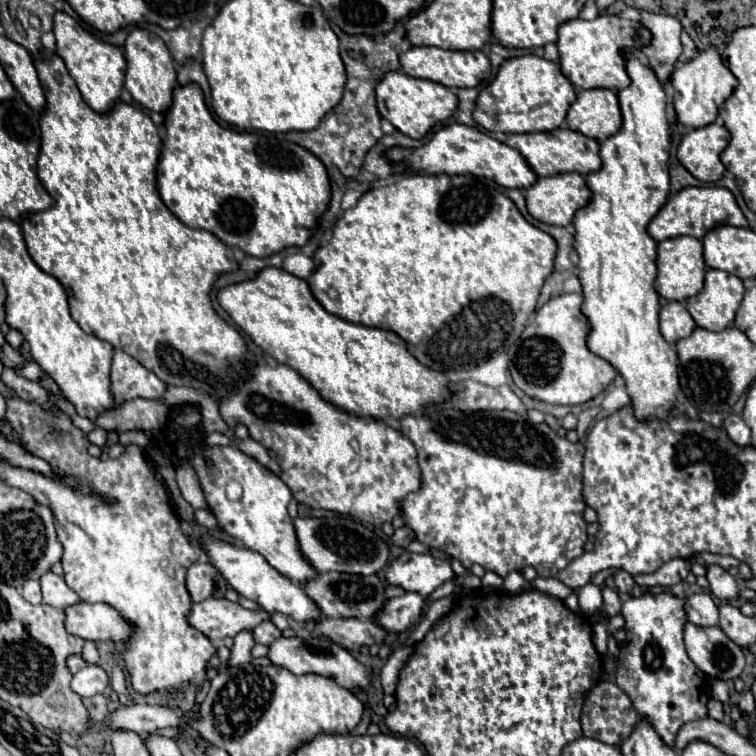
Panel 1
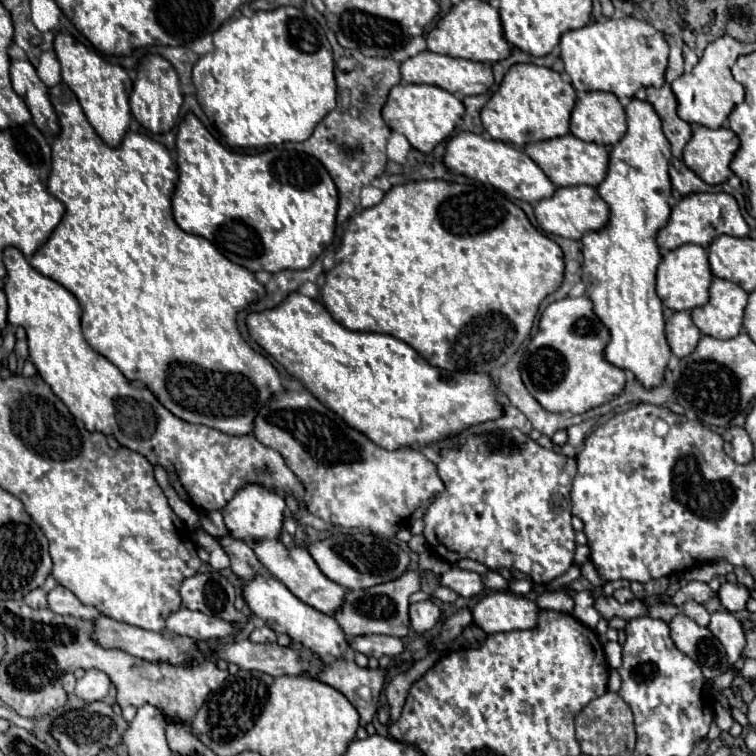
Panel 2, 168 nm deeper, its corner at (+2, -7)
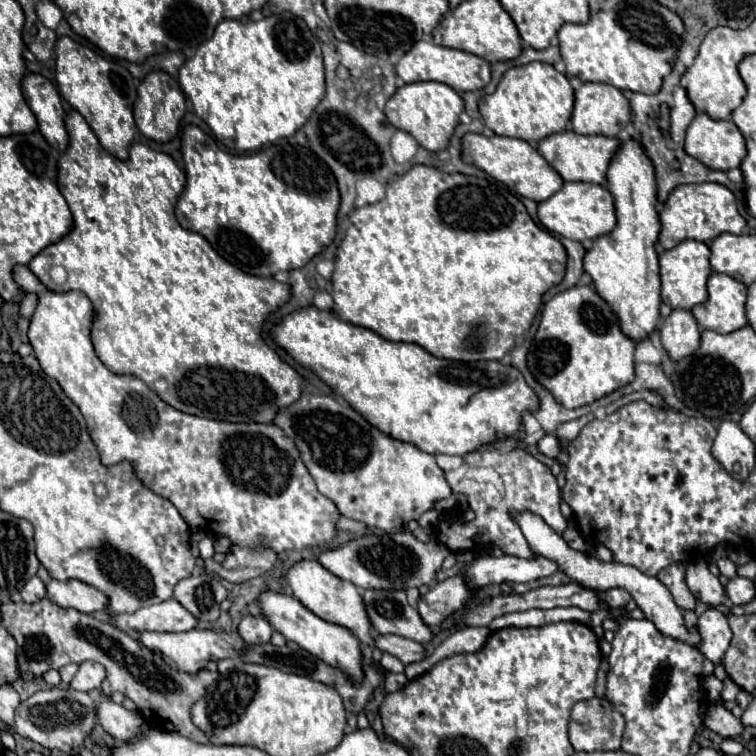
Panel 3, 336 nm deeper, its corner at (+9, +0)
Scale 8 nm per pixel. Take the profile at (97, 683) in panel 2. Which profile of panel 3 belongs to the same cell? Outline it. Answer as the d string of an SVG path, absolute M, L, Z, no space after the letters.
M82 662L78 668L78 674L72 678L70 686L74 690L82 690L82 692L94 692L100 688L102 680L106 678L106 670L102 664L96 662Z

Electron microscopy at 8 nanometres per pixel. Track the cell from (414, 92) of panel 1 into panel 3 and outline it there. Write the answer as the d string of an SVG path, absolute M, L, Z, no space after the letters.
M414 82L404 84L396 90L396 94L386 104L386 118L392 126L398 130L404 130L416 138L416 142L430 150L446 150L450 144L450 136L454 134L454 128L460 122L460 112L464 110L464 102L460 94L442 82Z

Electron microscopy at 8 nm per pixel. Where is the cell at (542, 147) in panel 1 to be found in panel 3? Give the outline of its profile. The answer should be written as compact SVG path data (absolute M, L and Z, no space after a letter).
M572 130L552 134L544 140L538 142L538 152L546 158L546 162L566 180L566 182L592 182L592 184L606 184L606 170L620 148L618 138L608 138L608 136L580 136Z

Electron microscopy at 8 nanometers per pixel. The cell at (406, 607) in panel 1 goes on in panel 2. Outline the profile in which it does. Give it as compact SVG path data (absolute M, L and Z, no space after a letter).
M419 601L419 603L415 603L415 605L409 607L411 629L415 633L431 631L437 625L439 615L441 615L441 609L435 603L431 603L431 601Z

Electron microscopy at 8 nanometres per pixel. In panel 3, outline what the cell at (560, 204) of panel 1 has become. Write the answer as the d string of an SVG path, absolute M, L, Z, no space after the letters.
M566 182L560 192L556 192L552 198L538 204L538 218L540 222L550 230L570 240L594 240L598 236L604 236L614 230L616 226L616 210L614 210L614 198L608 192L606 186L600 184L588 184L588 182Z

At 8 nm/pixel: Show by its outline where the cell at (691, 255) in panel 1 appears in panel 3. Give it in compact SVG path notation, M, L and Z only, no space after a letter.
M684 240L676 248L660 254L660 280L662 280L662 302L672 308L692 310L694 306L708 300L706 280L712 274L710 248L704 242Z

